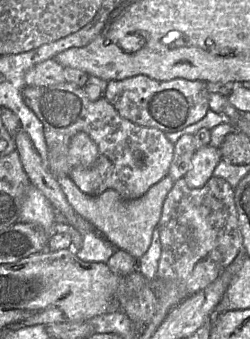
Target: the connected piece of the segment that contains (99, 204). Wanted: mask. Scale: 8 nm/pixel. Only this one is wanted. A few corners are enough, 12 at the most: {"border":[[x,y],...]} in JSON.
{"border":[[163,177],[136,199],[83,193],[56,178],[75,212],[114,248],[139,259],[167,194]]}

